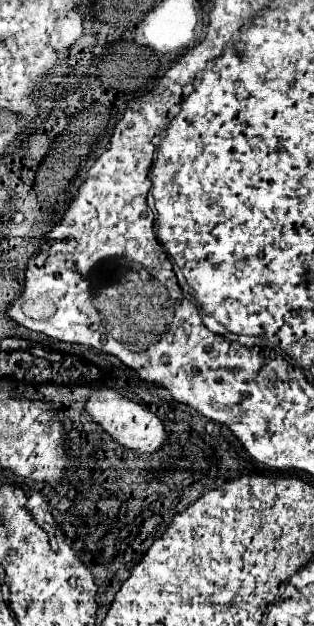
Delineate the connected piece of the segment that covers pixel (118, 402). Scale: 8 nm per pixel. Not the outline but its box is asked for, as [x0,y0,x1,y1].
[85,389,167,453]

